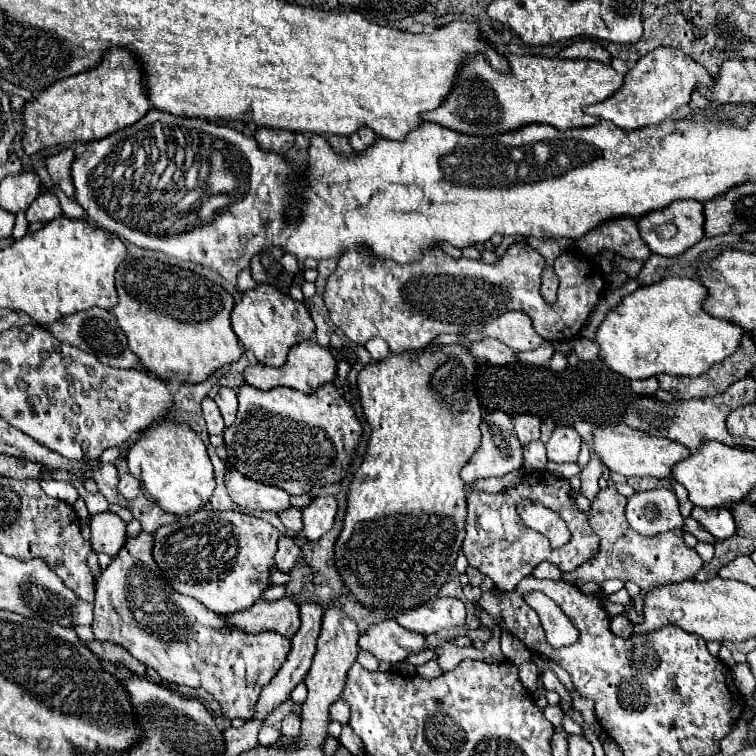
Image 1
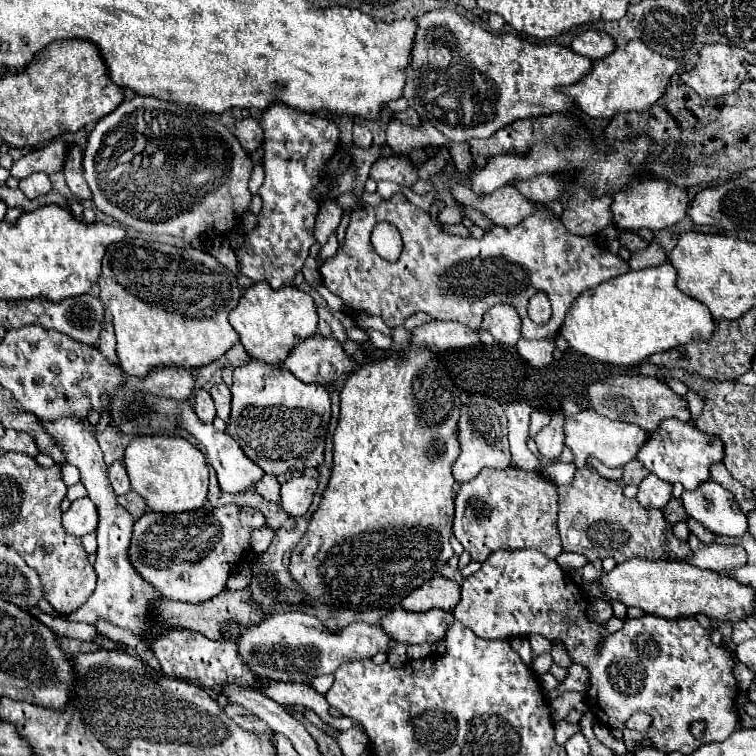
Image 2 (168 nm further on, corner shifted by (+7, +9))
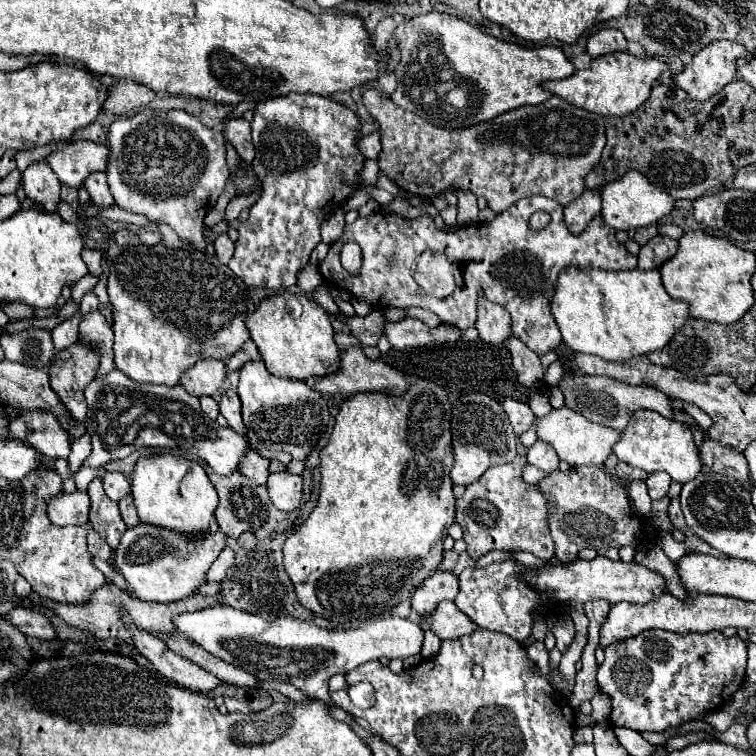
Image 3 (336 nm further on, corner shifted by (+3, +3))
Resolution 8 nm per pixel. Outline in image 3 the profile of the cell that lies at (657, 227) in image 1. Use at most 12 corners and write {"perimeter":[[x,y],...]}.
{"perimeter":[[639,172],[601,188],[615,232],[657,224],[675,200]]}

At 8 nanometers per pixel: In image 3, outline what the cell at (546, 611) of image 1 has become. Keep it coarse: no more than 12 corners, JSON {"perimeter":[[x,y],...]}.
{"perimeter":[[489,468],[457,500],[473,560],[491,550],[555,558],[549,502],[521,478]]}

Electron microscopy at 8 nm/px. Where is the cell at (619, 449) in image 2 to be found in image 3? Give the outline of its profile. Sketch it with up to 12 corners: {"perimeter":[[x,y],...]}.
{"perimeter":[[567,406],[535,420],[571,466],[603,466],[621,430]]}

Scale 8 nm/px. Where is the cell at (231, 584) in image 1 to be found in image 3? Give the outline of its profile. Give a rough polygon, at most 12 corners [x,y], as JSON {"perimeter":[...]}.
{"perimeter":[[141,522],[115,564],[143,602],[207,584],[221,530],[183,534]]}

